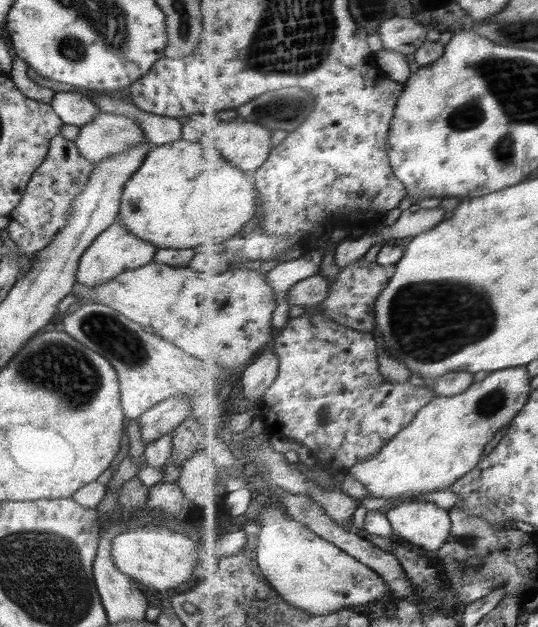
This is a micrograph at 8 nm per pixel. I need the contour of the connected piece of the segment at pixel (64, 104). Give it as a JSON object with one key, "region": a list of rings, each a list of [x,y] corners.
{"region":[[[76,92],[55,93],[50,106],[64,124],[77,127],[92,122],[94,117],[101,112],[92,99]]]}

